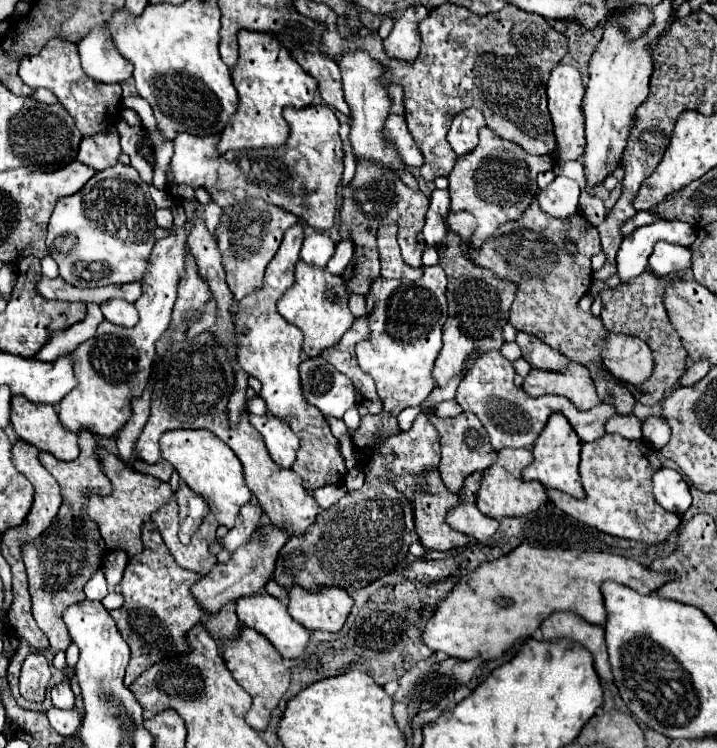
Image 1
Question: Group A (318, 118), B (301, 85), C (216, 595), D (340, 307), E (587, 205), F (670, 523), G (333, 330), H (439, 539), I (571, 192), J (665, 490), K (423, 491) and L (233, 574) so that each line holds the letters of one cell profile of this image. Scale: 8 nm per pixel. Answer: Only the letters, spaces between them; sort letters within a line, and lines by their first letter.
A
B
C L
D G
E
F
H K
I
J

